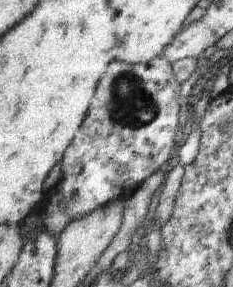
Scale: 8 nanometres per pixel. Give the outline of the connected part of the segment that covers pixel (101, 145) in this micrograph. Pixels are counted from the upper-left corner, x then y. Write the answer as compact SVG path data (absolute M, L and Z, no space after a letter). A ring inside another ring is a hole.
M160 56L137 65L112 61L107 66L107 71L98 81L80 130L77 130L62 159L64 174L56 186L55 194L62 196L66 214L71 221L90 214L110 201L125 200L138 184L156 171L166 170L173 162L173 154L176 153L172 149L176 143L174 137L179 130L181 84L174 76L171 63L166 57Z

